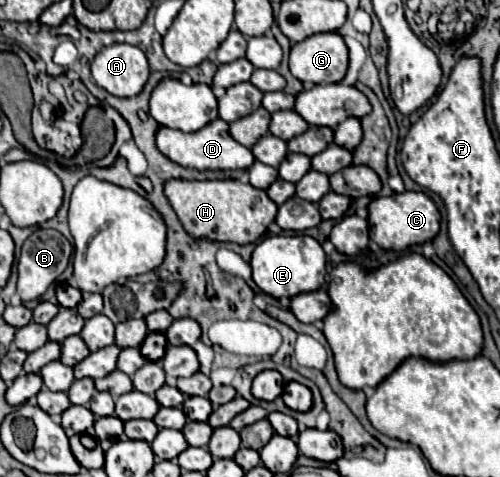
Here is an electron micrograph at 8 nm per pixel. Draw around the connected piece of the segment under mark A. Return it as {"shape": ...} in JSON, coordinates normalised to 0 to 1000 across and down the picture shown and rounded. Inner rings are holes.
{"shape":[[[262,92],[210,96],[182,130],[186,168],[226,201],[270,201],[298,164],[290,113]]]}

